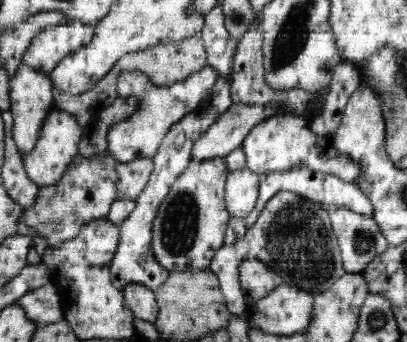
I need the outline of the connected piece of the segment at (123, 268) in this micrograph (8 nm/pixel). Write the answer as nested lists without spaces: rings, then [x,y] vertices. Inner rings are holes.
[[[218,75],[218,83],[215,84],[215,93],[213,97],[206,101],[206,107],[199,107],[198,112],[194,112],[183,118],[178,124],[171,128],[171,131],[162,139],[158,151],[151,157],[153,160],[153,170],[150,174],[148,184],[135,200],[135,206],[132,213],[119,225],[120,241],[114,259],[110,261],[110,278],[116,289],[122,292],[122,289],[130,283],[136,283],[147,287],[155,292],[166,279],[169,271],[164,269],[160,262],[155,259],[151,251],[151,227],[155,215],[158,213],[160,204],[170,194],[172,185],[178,179],[178,176],[186,169],[187,164],[192,161],[191,147],[200,135],[207,131],[218,119],[220,115],[232,105],[230,92],[230,83],[224,76]]]

